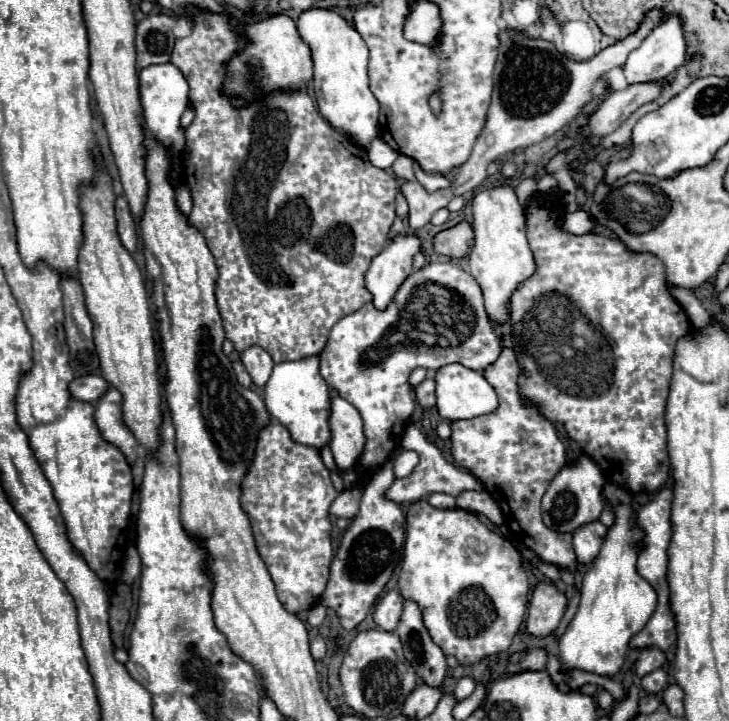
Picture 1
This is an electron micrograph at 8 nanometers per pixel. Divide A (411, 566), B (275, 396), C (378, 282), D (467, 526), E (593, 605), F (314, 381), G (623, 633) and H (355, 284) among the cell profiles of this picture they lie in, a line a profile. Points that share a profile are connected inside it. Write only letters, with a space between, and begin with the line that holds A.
A D
B F
C
E G
H

